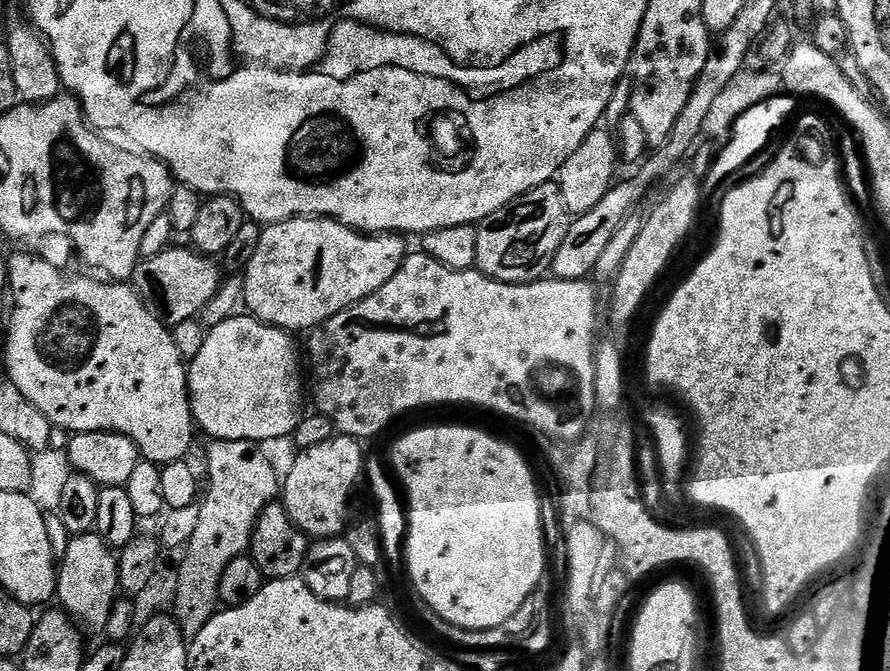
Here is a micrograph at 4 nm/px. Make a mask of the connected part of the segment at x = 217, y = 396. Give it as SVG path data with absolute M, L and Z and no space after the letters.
M235 314L228 320L207 329L202 350L187 365L188 370L188 394L192 402L192 419L195 427L200 428L212 440L251 440L253 442L265 442L264 440L280 440L283 436L291 437L300 425L302 411L300 407L306 400L306 384L300 381L300 360L296 357L296 348L292 345L293 337L285 332L283 328L274 328L270 324L263 324L251 314Z

